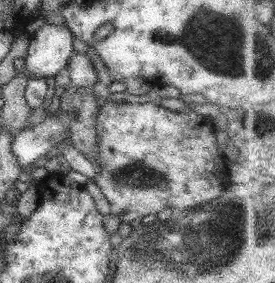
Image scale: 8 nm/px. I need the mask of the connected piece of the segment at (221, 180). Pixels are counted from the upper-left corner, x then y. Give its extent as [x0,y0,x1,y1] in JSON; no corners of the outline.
[92,99,237,223]

